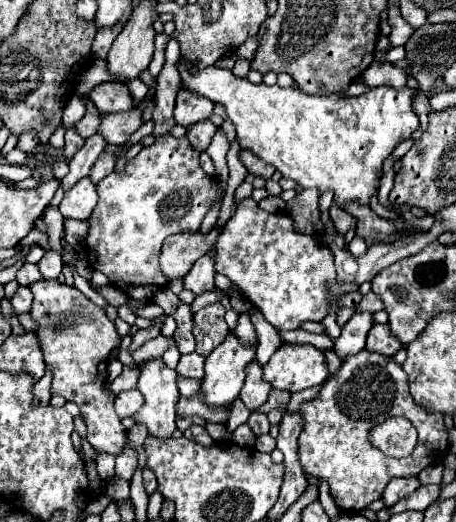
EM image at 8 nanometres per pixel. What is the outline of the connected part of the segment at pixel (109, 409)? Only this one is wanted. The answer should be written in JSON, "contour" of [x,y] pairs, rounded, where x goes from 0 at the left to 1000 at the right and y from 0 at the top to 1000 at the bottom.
{"contour":[[[86,534],[64,554],[72,561],[72,588],[64,600],[86,619],[77,638],[90,649],[99,695],[116,707],[112,753],[129,753],[147,768],[173,776],[191,814],[191,845],[213,868],[257,875],[274,860],[279,822],[248,784],[252,757],[230,749],[235,684],[252,665],[261,665],[252,619],[239,615],[230,596],[204,584],[169,550]]]}

